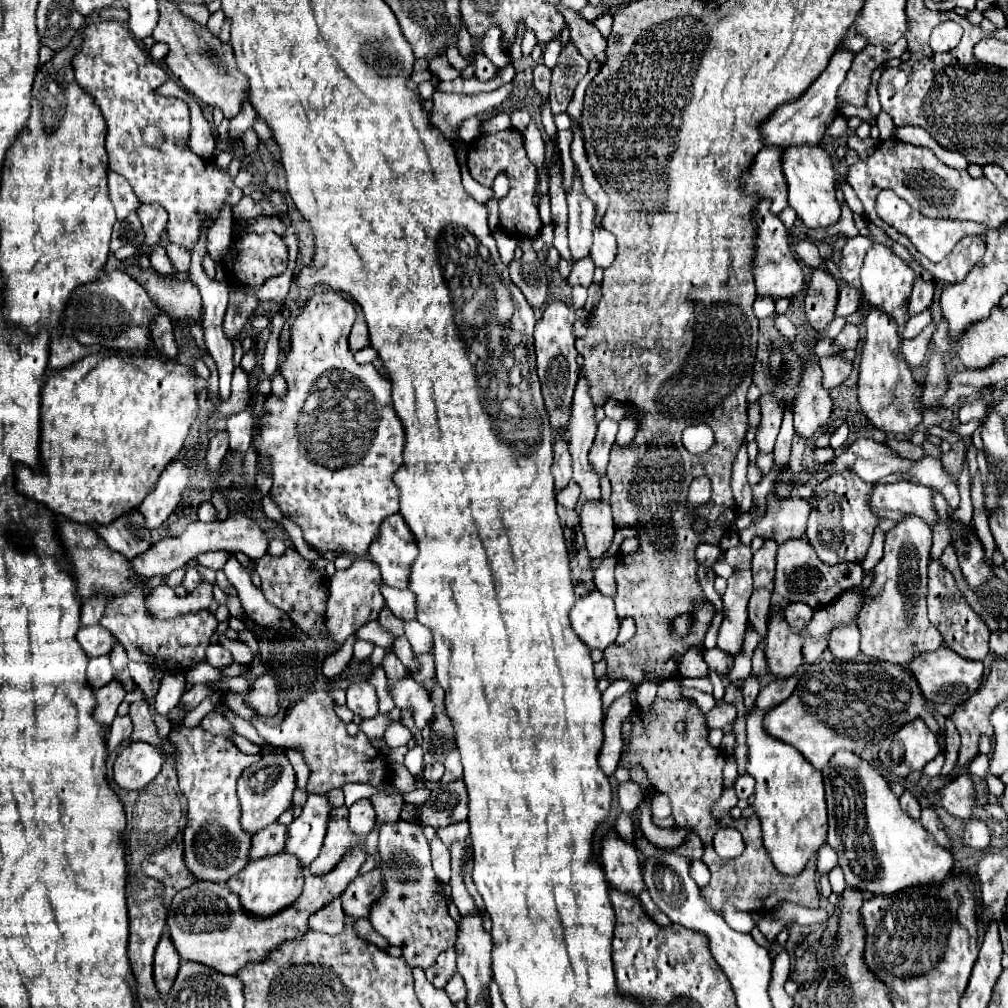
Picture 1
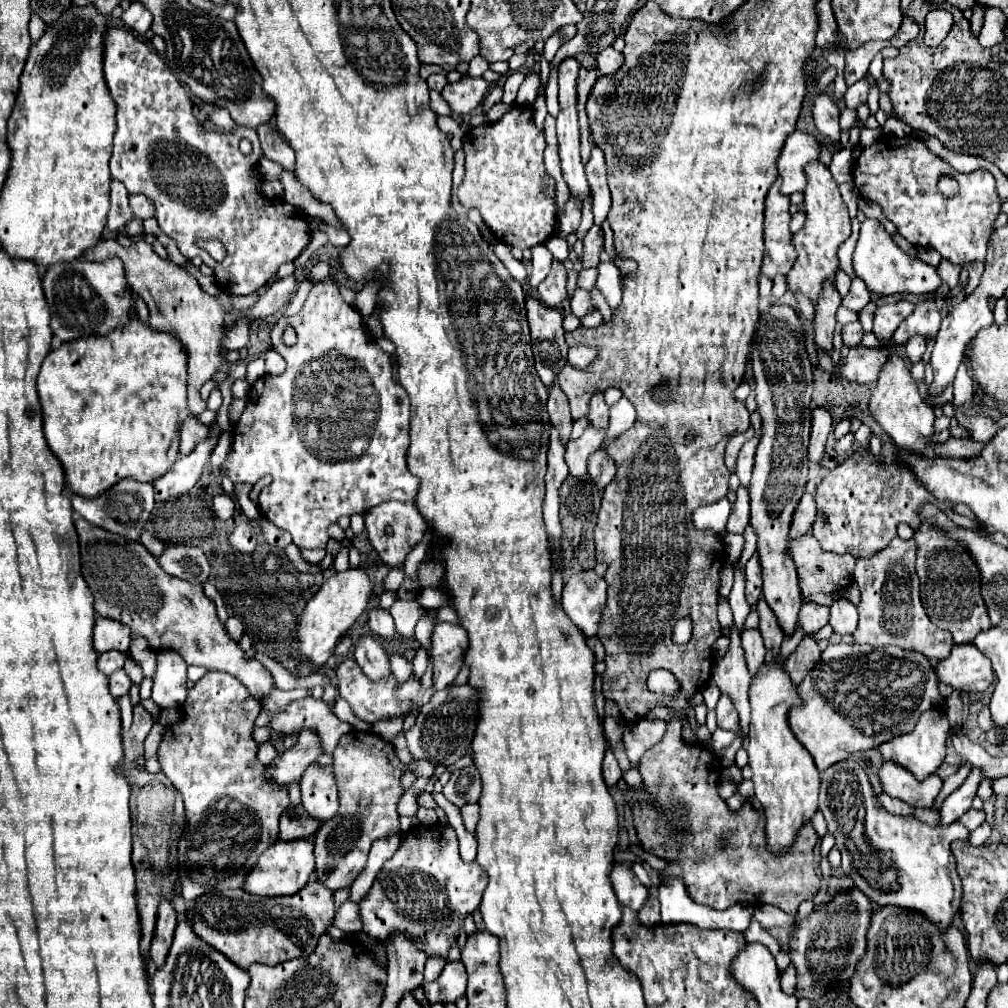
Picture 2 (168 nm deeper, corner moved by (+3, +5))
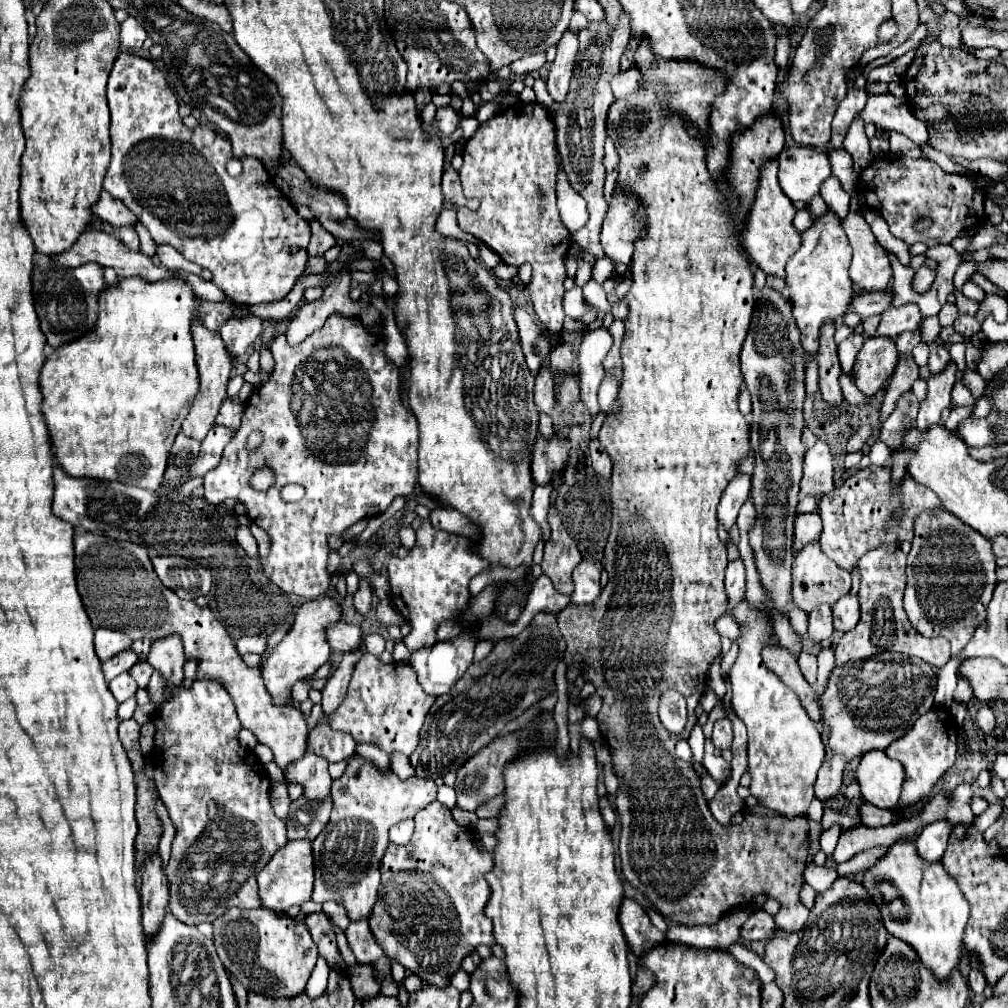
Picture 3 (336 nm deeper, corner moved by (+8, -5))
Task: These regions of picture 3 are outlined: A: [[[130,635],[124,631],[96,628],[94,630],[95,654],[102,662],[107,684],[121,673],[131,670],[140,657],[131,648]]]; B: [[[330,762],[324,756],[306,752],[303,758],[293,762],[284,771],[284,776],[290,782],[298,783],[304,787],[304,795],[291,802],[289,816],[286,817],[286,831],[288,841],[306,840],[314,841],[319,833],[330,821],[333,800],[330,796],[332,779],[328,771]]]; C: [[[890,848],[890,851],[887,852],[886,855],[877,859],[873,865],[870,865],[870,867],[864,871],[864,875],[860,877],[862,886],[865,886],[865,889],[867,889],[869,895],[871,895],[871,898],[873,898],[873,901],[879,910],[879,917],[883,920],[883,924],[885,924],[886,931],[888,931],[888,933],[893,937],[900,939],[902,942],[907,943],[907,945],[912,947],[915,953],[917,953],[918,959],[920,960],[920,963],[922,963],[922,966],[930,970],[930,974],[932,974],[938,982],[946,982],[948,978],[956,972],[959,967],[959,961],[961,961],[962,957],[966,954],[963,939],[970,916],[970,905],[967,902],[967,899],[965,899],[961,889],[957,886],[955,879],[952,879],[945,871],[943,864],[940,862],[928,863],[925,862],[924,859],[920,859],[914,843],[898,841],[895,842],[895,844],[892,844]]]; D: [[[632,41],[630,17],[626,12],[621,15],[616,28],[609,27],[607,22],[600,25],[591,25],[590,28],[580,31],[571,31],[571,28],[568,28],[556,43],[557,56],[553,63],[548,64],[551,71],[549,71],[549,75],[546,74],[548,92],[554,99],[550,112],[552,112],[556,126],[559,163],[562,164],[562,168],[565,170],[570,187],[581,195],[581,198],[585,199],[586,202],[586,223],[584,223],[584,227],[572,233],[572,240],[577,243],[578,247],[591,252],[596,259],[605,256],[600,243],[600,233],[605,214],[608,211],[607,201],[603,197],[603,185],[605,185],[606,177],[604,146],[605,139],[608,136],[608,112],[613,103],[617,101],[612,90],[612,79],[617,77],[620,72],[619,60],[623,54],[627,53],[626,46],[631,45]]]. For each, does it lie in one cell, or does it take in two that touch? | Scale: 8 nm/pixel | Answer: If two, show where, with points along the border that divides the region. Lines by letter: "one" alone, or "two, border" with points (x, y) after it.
A: two, border (129, 648), (118, 652), (102, 662)
B: two, border (304, 796), (312, 799), (321, 799), (327, 795), (329, 796)
C: one
D: two, border (579, 31), (579, 49), (576, 52), (569, 88), (563, 99), (554, 102)

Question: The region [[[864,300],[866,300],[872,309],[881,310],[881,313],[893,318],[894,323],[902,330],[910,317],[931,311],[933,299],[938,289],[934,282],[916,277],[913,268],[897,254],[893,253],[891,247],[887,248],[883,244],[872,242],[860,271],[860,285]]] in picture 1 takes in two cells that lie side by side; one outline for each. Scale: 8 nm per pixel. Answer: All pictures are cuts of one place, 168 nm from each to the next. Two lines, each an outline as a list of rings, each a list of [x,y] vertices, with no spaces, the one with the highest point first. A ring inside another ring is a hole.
[[[872,242],[860,271],[860,285],[864,300],[872,309],[881,310],[881,313],[893,318],[894,323],[902,330],[910,320],[908,313],[908,300],[913,291],[916,275],[913,268],[897,254],[893,253],[891,247],[887,248],[883,244]]]
[[[916,277],[913,291],[911,291],[908,300],[909,316],[912,317],[924,311],[931,311],[937,289],[934,282],[928,282],[921,277]]]

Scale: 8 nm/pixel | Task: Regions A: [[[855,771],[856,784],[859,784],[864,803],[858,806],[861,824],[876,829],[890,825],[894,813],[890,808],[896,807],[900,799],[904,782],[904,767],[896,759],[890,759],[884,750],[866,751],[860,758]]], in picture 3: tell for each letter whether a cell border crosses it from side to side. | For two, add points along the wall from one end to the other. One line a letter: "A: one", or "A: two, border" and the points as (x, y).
A: two, border (864, 802), (870, 802), (889, 810)

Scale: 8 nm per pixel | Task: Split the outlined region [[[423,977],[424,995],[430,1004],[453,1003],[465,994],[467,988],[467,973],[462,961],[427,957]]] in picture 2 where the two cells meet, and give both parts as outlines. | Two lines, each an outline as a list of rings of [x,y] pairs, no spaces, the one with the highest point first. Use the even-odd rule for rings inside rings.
[[[441,956],[427,957],[427,961],[424,969],[423,982],[432,982],[439,977],[444,966],[446,966],[447,958]]]
[[[448,961],[446,966],[444,966],[444,970],[440,973],[439,977],[432,982],[423,982],[422,987],[424,987],[424,995],[426,1000],[429,1003],[453,1003],[459,997],[465,994],[467,988],[467,973],[466,968],[464,967],[462,961]]]

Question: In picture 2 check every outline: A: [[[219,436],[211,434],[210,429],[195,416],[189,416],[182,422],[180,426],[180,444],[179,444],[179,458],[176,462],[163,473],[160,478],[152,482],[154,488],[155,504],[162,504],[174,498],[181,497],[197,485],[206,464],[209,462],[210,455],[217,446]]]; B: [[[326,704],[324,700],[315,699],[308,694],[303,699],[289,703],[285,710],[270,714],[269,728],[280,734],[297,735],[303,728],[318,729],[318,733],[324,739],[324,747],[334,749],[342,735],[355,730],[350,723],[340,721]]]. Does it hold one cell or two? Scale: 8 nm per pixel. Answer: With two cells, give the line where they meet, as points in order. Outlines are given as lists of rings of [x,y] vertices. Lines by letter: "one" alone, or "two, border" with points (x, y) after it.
A: two, border (210, 433), (188, 454), (179, 456)
B: one

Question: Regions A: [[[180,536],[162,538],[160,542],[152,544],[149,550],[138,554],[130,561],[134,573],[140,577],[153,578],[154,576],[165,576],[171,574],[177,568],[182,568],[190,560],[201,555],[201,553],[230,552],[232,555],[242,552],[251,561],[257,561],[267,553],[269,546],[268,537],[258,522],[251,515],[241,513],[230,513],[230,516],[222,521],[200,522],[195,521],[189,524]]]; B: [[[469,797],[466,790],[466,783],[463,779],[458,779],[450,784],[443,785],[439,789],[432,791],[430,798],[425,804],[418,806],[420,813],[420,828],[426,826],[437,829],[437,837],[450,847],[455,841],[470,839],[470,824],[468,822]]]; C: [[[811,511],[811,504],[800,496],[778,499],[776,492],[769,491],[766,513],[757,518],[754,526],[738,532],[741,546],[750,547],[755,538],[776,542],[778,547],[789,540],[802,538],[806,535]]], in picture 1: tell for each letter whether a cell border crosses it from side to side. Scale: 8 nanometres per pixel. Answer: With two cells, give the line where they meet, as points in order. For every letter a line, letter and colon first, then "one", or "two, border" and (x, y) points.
A: one
B: two, border (467, 820), (450, 823), (437, 829)
C: one

